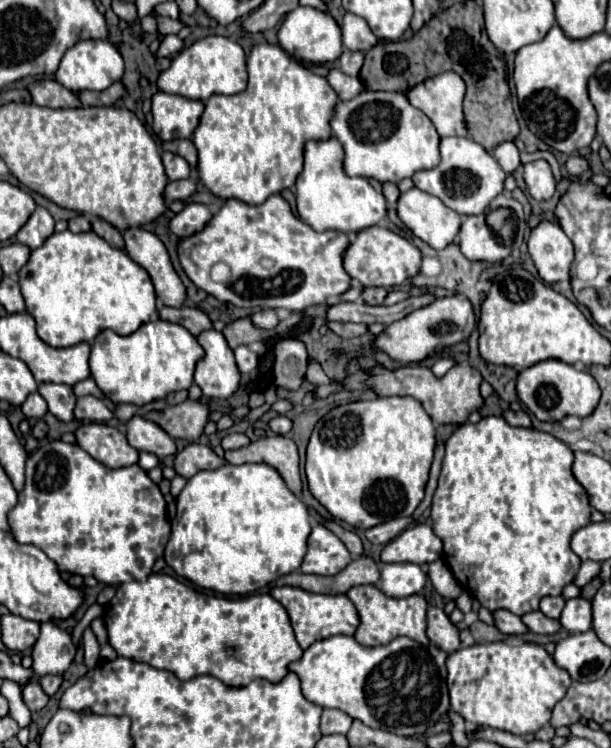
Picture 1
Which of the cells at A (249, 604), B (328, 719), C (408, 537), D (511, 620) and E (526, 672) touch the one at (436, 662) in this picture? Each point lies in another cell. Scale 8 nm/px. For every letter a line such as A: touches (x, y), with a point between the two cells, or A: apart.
A: touches (295, 661)
B: touches (341, 711)
C: apart
D: apart
E: touches (446, 682)

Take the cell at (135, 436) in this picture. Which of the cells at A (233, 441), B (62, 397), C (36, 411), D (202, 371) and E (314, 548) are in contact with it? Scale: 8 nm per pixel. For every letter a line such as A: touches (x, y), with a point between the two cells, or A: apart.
A: apart
B: apart
C: apart
D: apart
E: apart

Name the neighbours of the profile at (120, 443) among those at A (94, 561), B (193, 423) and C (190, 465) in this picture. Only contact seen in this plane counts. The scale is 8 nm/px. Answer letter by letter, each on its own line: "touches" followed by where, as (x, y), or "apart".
A: touches (100, 461)
B: apart
C: apart

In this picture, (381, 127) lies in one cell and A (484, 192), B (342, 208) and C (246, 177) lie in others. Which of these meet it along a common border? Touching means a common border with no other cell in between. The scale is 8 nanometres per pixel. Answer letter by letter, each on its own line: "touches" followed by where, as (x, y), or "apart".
A: touches (431, 167)
B: touches (343, 160)
C: touches (331, 118)

